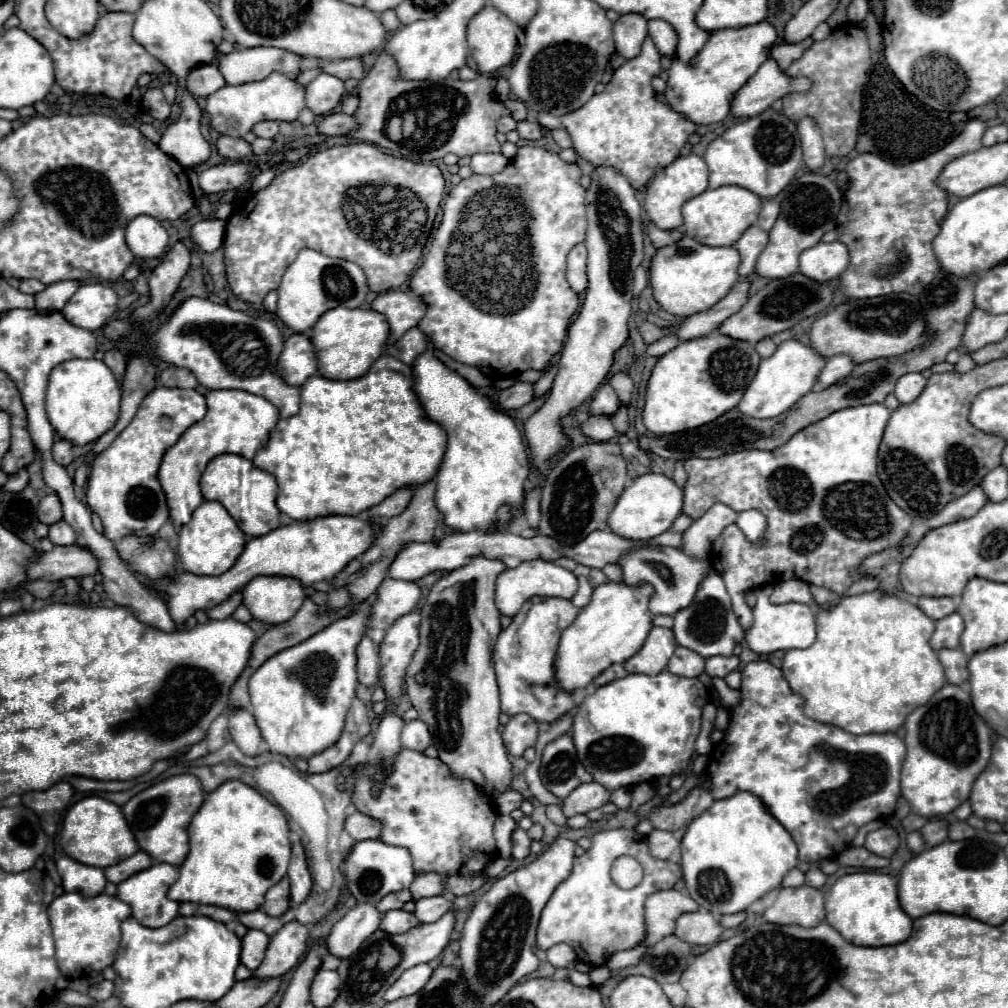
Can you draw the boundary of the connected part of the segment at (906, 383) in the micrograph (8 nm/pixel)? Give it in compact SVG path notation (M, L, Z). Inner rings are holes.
M917 372L903 374L895 384L895 396L901 404L909 404L923 392L925 384L927 384L927 380Z

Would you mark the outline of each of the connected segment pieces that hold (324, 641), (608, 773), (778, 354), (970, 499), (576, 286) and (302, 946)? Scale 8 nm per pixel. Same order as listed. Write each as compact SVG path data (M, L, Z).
M371 600L353 608L349 616L269 658L249 680L249 696L255 722L269 746L269 752L295 758L311 758L333 746L345 724L347 710L357 688L357 644L367 634Z
M661 672L657 676L627 674L625 678L609 682L607 686L601 686L591 696L587 696L575 714L573 740L579 760L593 776L593 780L607 786L609 790L617 790L621 786L651 782L659 776L675 776L679 770L687 770L701 726L701 706L707 702L701 688L709 690L699 682L699 678L681 678L669 672Z
M799 340L781 342L773 356L761 360L757 374L749 384L749 388L745 390L737 410L751 418L777 418L779 414L789 410L801 396L811 392L825 364L827 358L821 356L817 350L813 350L809 344L803 344Z
M975 486L975 490L969 490L967 494L951 500L947 506L943 506L943 510L939 510L937 514L927 518L927 530L939 528L943 524L951 524L963 518L971 518L975 516L983 506L987 504L987 498L983 494L983 490L979 486Z
M577 244L567 258L567 282L579 294L587 288L587 248L585 244Z
M289 922L279 932L271 936L265 960L255 970L257 978L273 978L283 976L295 964L299 964L299 958L303 958L307 950L307 938L309 928L301 922Z

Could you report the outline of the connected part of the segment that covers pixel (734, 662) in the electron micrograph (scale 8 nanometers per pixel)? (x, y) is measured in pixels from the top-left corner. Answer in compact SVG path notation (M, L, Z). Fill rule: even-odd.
M711 656L711 658L705 660L705 674L709 674L711 678L713 678L713 676L725 678L729 672L737 670L737 666L739 666L739 658L737 658L737 656L731 656L731 658Z

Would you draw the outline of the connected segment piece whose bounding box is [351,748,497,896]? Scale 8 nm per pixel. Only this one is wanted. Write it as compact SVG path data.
M405 748L399 752L393 772L383 780L379 796L371 794L373 774L373 766L363 764L359 768L351 800L359 812L383 824L381 840L407 848L413 856L415 872L439 870L447 874L447 890L455 896L481 888L485 882L481 870L497 856L493 838L493 824L497 818L495 806L489 804L471 782L455 782L439 758L427 758L421 752Z

